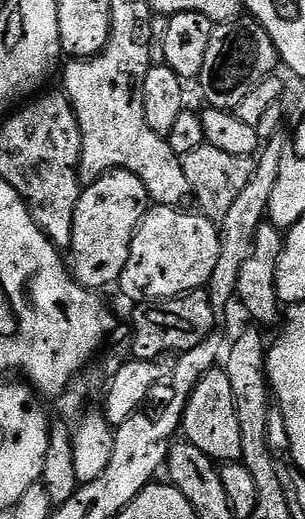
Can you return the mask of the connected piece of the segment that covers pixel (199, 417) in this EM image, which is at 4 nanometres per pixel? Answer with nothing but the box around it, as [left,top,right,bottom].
[181,369,242,464]

